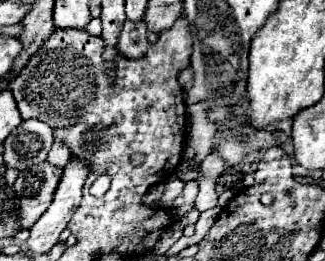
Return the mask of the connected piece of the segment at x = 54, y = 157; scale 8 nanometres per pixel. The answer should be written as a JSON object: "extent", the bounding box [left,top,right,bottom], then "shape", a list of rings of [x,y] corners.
{"extent":[47,143,71,167],"shape":[[[53,143],[53,147],[51,147],[51,151],[49,151],[49,155],[47,155],[47,161],[51,163],[51,165],[61,165],[61,167],[65,167],[67,163],[69,163],[69,155],[71,151],[69,151],[69,145],[61,145],[61,143]]]}

